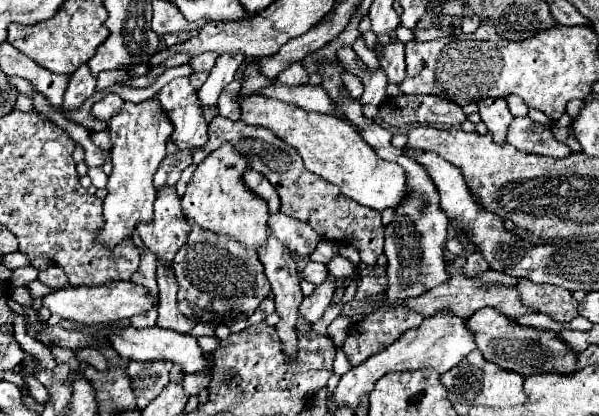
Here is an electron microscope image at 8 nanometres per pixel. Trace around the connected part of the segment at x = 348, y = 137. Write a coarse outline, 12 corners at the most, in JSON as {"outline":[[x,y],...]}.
{"outline":[[249,65],[241,119],[295,147],[305,167],[359,205],[397,209],[407,173],[377,157],[339,115],[257,91]]}

